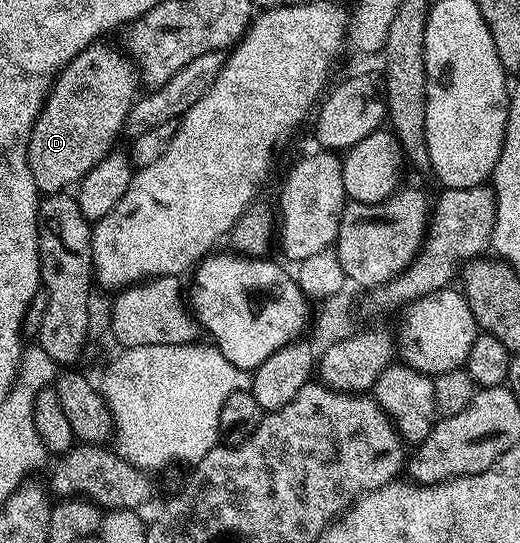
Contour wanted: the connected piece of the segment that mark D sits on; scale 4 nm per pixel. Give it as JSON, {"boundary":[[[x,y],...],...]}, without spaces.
{"boundary":[[[98,42],[91,46],[87,46],[64,68],[64,70],[62,70],[60,74],[57,75],[57,80],[53,84],[53,89],[49,92],[49,96],[45,100],[45,106],[41,109],[39,118],[31,130],[31,138],[29,139],[29,165],[31,166],[31,174],[37,183],[38,193],[52,194],[54,192],[64,192],[80,184],[82,178],[91,171],[103,157],[114,151],[116,144],[113,143],[116,142],[117,135],[119,135],[120,132],[123,132],[123,129],[125,128],[125,119],[129,116],[131,106],[139,99],[139,91],[137,92],[137,88],[140,89],[142,87],[142,82],[137,71],[137,66],[133,62],[133,57],[128,54],[122,54],[120,51],[117,53],[111,45],[105,43],[109,42]]]}

